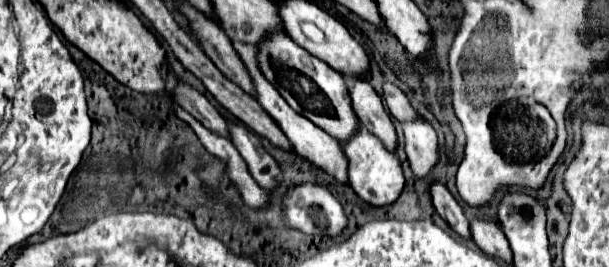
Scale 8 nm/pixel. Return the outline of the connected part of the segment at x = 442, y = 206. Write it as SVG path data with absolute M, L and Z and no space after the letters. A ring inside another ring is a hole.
M433 180L429 184L429 194L431 194L431 200L433 200L433 206L437 210L437 214L447 220L447 224L457 232L461 234L463 238L469 238L469 222L467 222L467 216L463 214L463 208L457 204L457 200L451 196L451 192L447 190L447 186L443 182L437 182Z

